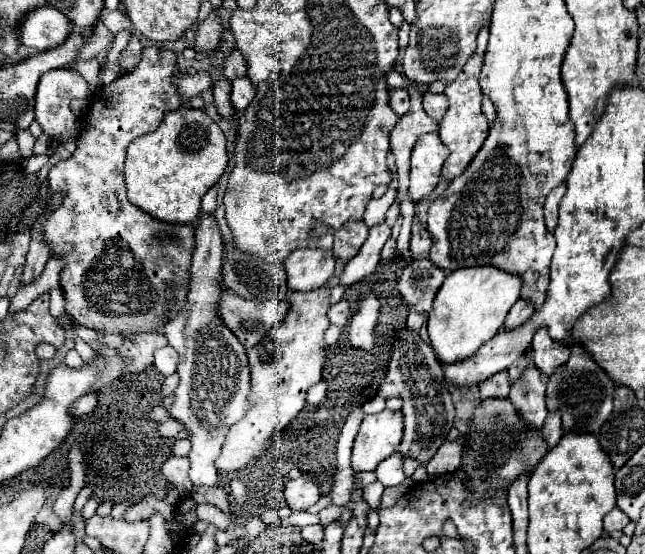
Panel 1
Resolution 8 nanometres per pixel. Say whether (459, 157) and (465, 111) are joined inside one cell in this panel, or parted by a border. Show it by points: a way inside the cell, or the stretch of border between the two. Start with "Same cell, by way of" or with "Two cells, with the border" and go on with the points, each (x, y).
Same cell, by way of (460, 135)

